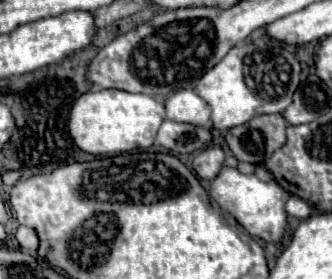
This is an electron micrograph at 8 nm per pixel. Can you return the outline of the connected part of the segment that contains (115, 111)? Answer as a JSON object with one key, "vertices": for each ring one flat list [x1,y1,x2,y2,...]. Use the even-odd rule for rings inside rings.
{"vertices":[[90,90,72,106,68,130,74,144,95,156,115,156,136,148,150,148,164,120,164,104,148,94,124,90]]}

